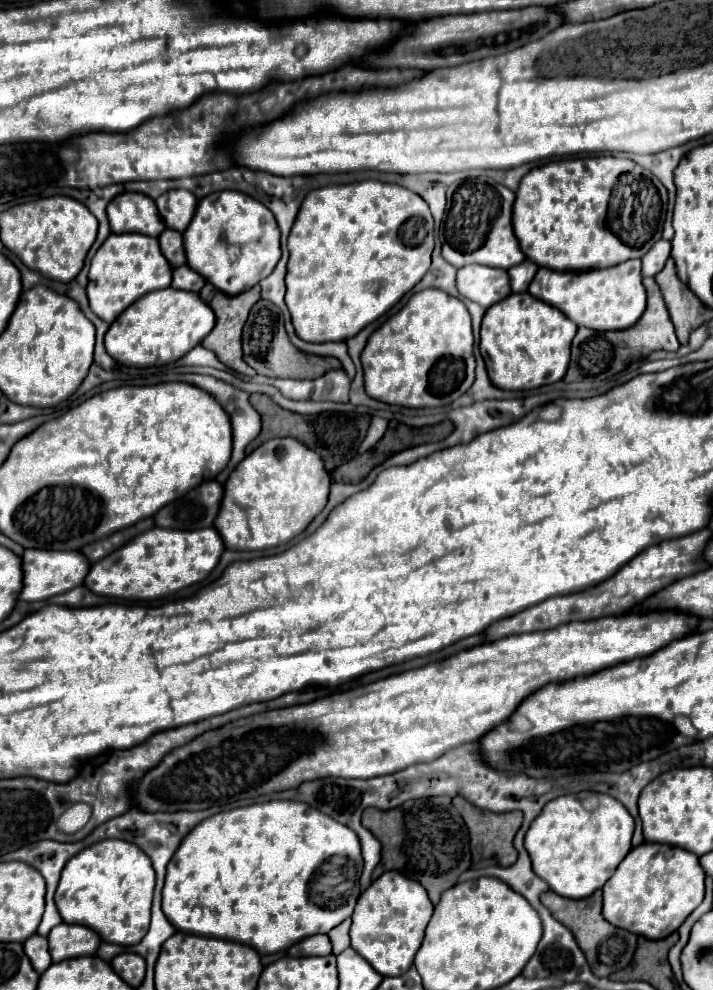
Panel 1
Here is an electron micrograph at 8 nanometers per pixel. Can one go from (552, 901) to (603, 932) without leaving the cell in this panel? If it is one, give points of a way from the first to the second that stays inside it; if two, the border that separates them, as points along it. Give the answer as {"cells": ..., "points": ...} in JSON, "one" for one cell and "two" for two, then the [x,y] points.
{"cells":"one","points":[[588,914]]}

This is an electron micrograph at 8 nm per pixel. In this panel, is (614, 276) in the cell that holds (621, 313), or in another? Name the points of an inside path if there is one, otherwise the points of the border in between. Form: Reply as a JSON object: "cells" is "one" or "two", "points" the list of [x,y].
{"cells":"one","points":[[616,311]]}

